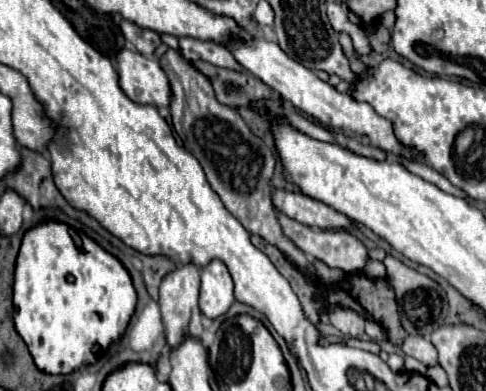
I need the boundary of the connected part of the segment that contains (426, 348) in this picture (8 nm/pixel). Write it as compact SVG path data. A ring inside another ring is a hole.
M407 335L401 349L403 349L405 355L421 361L425 367L435 367L437 365L437 349L433 347L433 343L429 343L427 339L423 339L419 335Z

